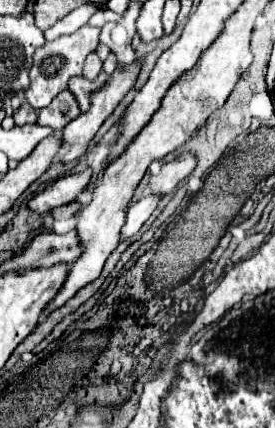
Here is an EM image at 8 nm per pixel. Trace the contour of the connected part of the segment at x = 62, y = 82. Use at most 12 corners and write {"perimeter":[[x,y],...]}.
{"perimeter":[[81,27],[35,51],[25,97],[47,107],[99,45],[99,27]]}

